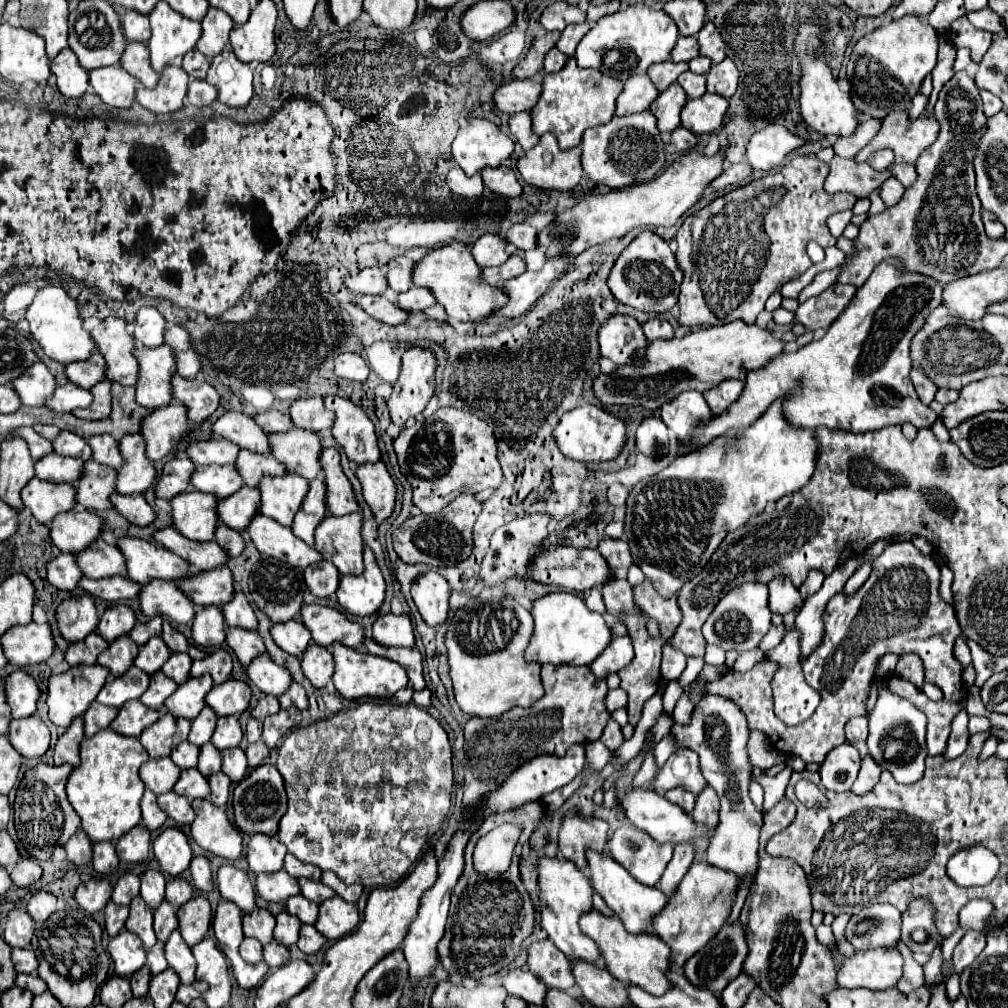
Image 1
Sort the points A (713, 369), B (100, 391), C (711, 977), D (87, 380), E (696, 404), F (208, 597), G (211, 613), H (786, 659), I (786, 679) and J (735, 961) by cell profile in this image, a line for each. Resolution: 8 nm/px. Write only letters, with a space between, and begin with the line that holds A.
A
B
C J
D
E
F
G
H I

